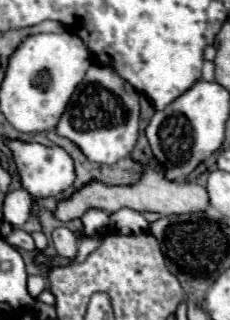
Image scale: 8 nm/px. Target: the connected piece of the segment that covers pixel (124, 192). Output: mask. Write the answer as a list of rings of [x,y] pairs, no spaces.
[[[140,130],[140,138],[138,144],[132,152],[132,158],[146,164],[142,182],[138,182],[138,186],[102,186],[102,182],[90,182],[90,186],[86,186],[86,190],[78,190],[72,198],[64,200],[58,204],[56,208],[56,218],[62,222],[70,222],[76,218],[82,218],[90,208],[100,208],[108,214],[118,212],[120,208],[132,208],[136,212],[158,212],[158,214],[194,214],[194,212],[204,212],[208,208],[208,192],[204,186],[196,184],[196,182],[166,182],[166,178],[162,178],[162,166],[158,170],[158,164],[152,160],[152,150],[148,146],[148,140],[144,136],[144,130]]]

